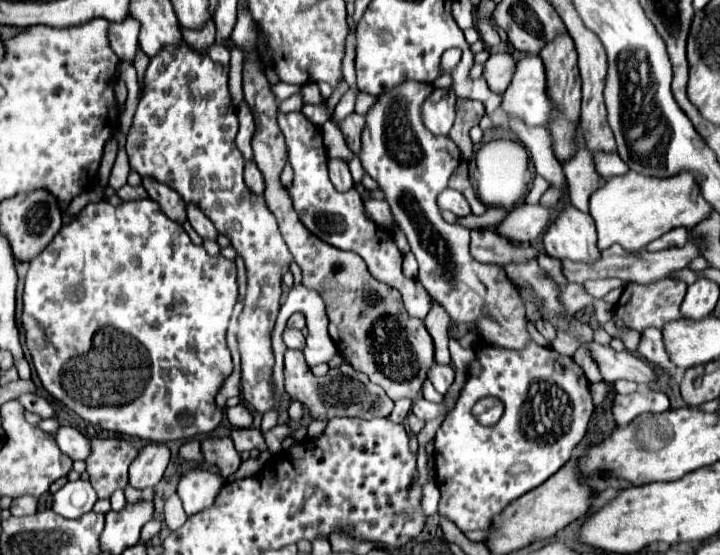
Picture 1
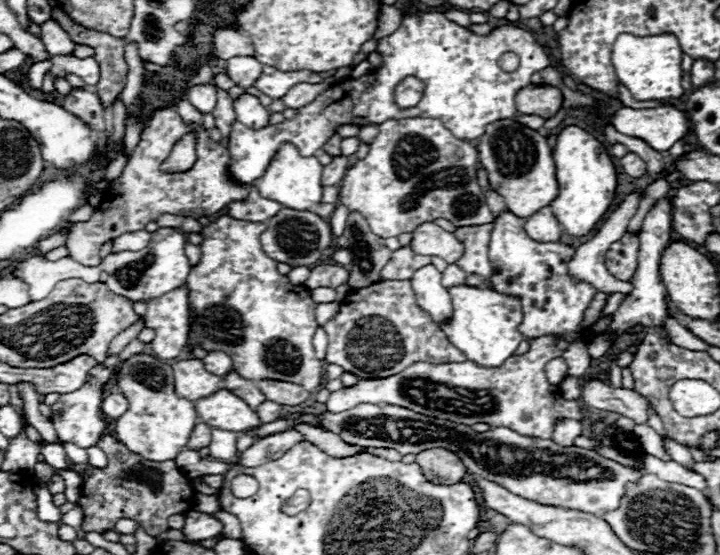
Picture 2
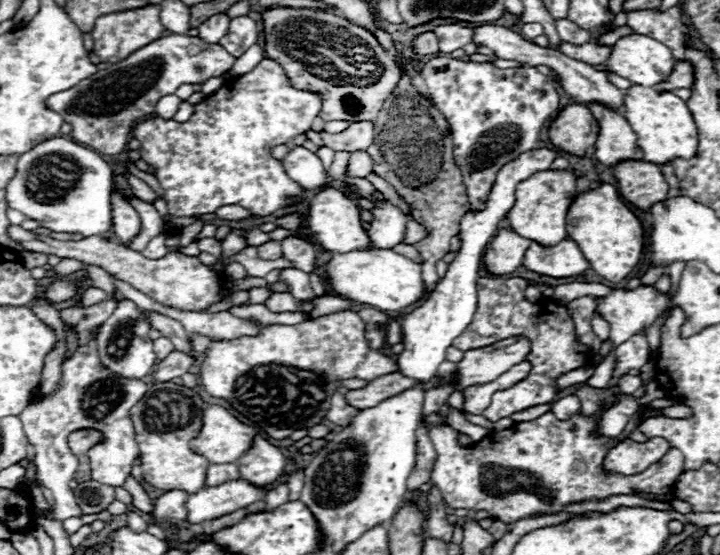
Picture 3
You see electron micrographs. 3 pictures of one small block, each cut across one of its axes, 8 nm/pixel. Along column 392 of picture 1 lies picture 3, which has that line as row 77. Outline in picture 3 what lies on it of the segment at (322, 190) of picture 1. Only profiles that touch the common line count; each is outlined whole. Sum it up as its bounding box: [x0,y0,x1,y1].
[134,58,322,216]

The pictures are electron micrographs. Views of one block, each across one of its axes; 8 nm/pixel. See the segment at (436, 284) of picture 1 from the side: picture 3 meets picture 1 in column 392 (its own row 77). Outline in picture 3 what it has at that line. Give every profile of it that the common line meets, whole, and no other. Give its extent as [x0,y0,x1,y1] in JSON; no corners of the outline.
[48,32,236,156]

